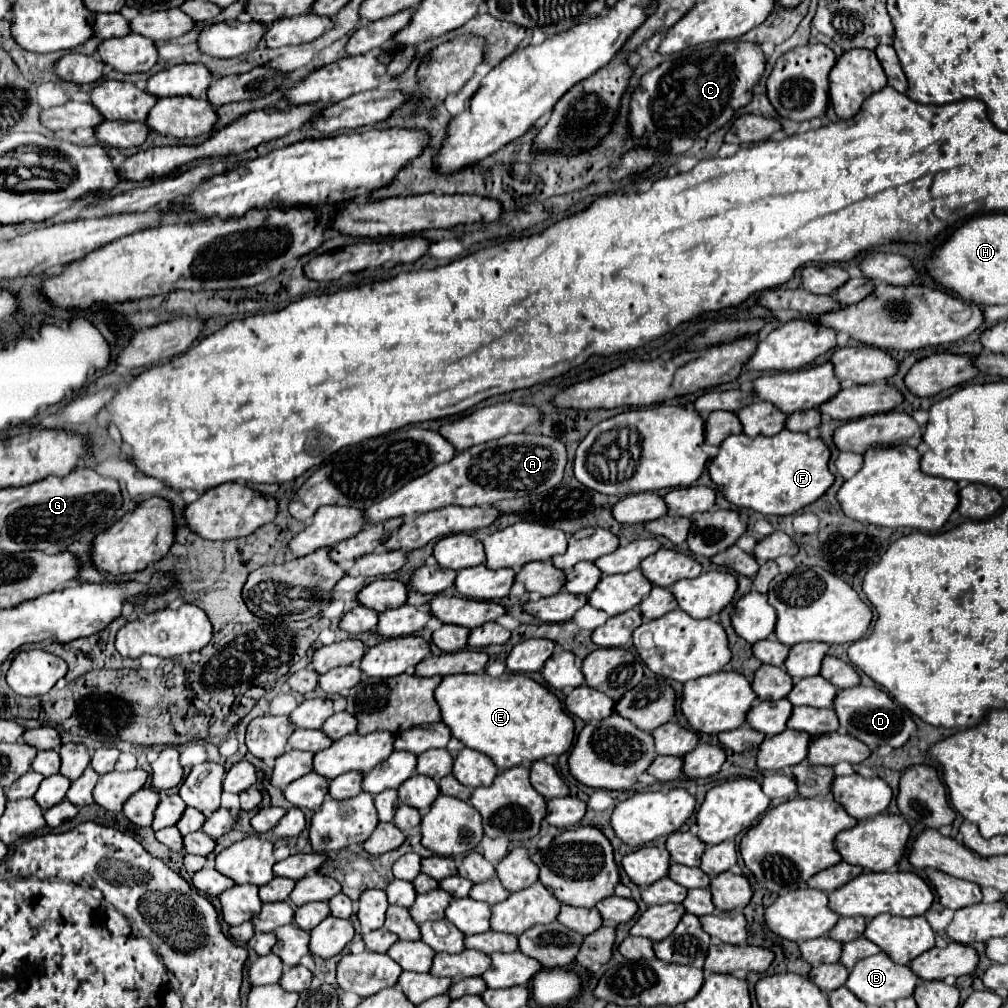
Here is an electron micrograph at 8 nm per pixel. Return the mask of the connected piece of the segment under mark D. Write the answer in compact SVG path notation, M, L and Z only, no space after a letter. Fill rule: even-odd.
M865 686L845 688L837 692L833 710L839 718L839 724L847 730L847 734L869 746L889 744L893 748L901 748L909 740L909 734L915 730L909 712L901 704L897 704L889 694L885 694L881 688L865 688Z

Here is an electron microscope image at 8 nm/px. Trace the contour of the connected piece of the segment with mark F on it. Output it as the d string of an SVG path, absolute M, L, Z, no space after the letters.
M789 430L761 438L737 434L719 444L719 452L709 464L709 476L715 486L723 488L727 502L763 516L789 516L815 502L833 484L827 462L829 448L821 438L811 440L809 434Z

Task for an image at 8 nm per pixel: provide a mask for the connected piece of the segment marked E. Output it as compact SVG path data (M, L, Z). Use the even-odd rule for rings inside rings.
M505 672L499 678L487 674L445 676L435 690L441 708L441 722L449 726L451 736L467 748L483 752L499 770L513 766L529 767L549 754L561 756L573 744L575 724L561 708L561 702L545 686L523 674Z

